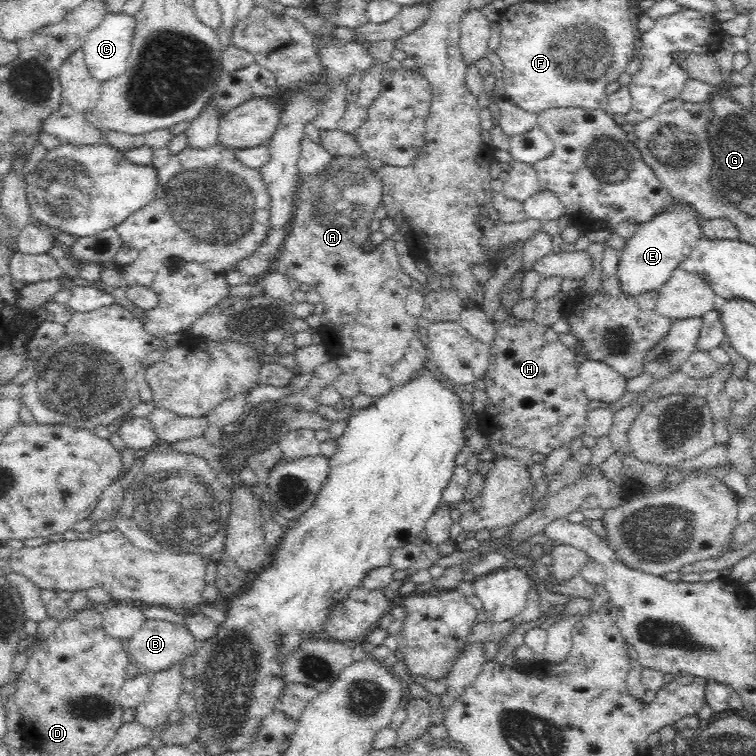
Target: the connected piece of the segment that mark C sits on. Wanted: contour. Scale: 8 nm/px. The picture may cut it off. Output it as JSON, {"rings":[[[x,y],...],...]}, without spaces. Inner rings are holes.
{"rings":[[[122,12],[108,13],[102,22],[87,35],[81,50],[90,75],[100,84],[112,81],[128,69],[128,58],[136,32],[136,19]]]}

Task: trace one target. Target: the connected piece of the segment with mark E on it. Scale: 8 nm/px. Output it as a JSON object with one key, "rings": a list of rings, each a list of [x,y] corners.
{"rings":[[[677,202],[668,205],[648,222],[639,224],[638,230],[619,251],[616,278],[626,295],[636,296],[651,290],[660,290],[671,277],[672,271],[692,252],[702,238],[700,215],[692,205]]]}

